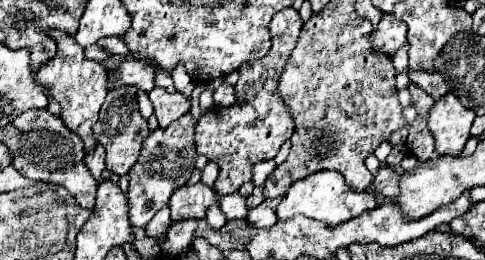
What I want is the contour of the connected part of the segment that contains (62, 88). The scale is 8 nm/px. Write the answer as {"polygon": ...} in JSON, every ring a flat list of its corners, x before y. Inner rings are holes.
{"polygon":[[59,32,57,34,57,54,55,58,51,58,51,62,43,64,37,74,35,74,35,82,39,86,43,86,43,90,53,96,59,106,61,106,61,120,63,124,79,134,79,138,83,140,83,152,85,154,91,154,97,146,93,134,91,134,91,126,97,122,97,114,99,114,99,108,103,104,103,98,109,90,109,82,107,82,107,70,95,62,95,60,87,60,83,56,83,48,75,44,73,36,67,36,65,32]]}

